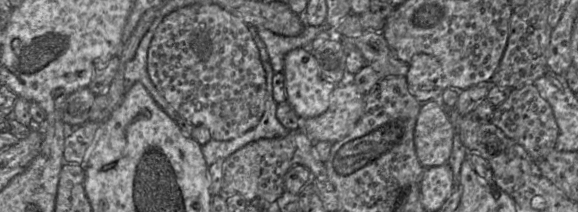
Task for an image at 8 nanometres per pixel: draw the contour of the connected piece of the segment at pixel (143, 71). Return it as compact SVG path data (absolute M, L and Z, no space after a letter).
M155 18L149 30L140 41L134 58L126 64L124 73L124 96L136 82L140 82L147 89L154 101L171 119L182 118L156 89L147 72L148 49L155 31L162 20L163 18Z

